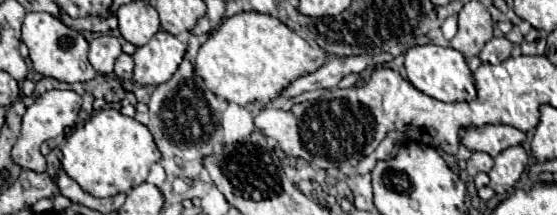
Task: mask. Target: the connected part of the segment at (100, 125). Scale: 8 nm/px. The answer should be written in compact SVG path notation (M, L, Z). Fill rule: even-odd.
M105 108L93 114L81 128L77 128L63 146L63 170L91 196L111 198L115 194L127 194L135 186L147 180L151 164L155 164L161 154L153 142L147 126L135 118L123 116L115 108Z

